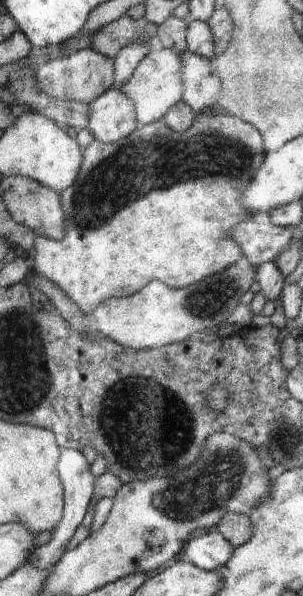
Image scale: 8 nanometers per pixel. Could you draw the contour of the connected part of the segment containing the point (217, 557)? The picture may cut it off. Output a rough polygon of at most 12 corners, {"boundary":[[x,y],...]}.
{"boundary":[[216,529],[196,534],[187,562],[206,571],[225,566],[234,548]]}

